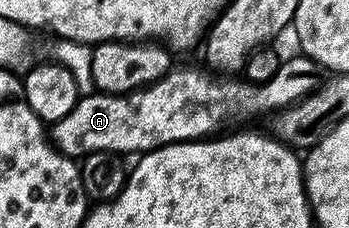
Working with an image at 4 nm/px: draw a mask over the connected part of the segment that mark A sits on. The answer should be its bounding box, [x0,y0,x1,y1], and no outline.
[50,55,321,159]

